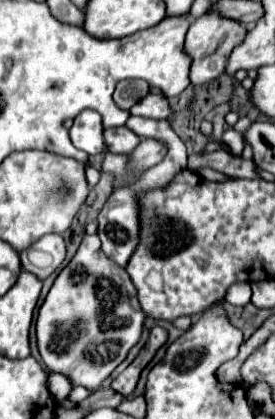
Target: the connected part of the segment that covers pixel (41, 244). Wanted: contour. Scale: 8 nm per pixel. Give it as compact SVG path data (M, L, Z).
M47 235L21 253L21 267L23 271L29 271L43 281L57 267L61 267L65 255L67 255L65 239L61 235Z

